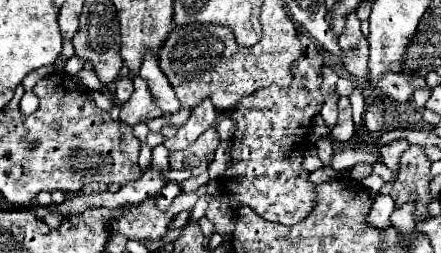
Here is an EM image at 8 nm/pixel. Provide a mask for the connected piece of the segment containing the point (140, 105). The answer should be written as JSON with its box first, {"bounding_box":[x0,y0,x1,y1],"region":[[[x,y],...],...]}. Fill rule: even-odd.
{"bounding_box":[121,77,163,125],"region":[[[135,77],[135,91],[131,95],[131,99],[121,107],[121,121],[127,125],[135,125],[139,121],[149,121],[153,117],[161,117],[163,109],[159,109],[155,105],[155,97],[149,91],[149,85],[145,79]]]}

